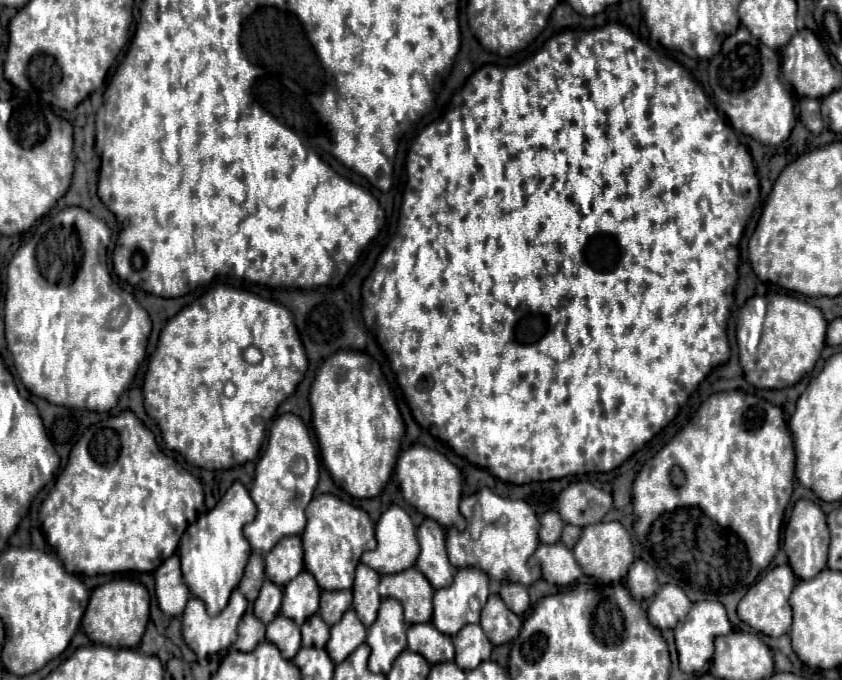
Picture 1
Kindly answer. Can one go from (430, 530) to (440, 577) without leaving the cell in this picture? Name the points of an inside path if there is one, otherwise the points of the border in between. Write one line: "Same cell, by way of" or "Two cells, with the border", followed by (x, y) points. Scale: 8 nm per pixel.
Same cell, by way of (437, 534), (437, 547), (431, 554), (443, 574)

